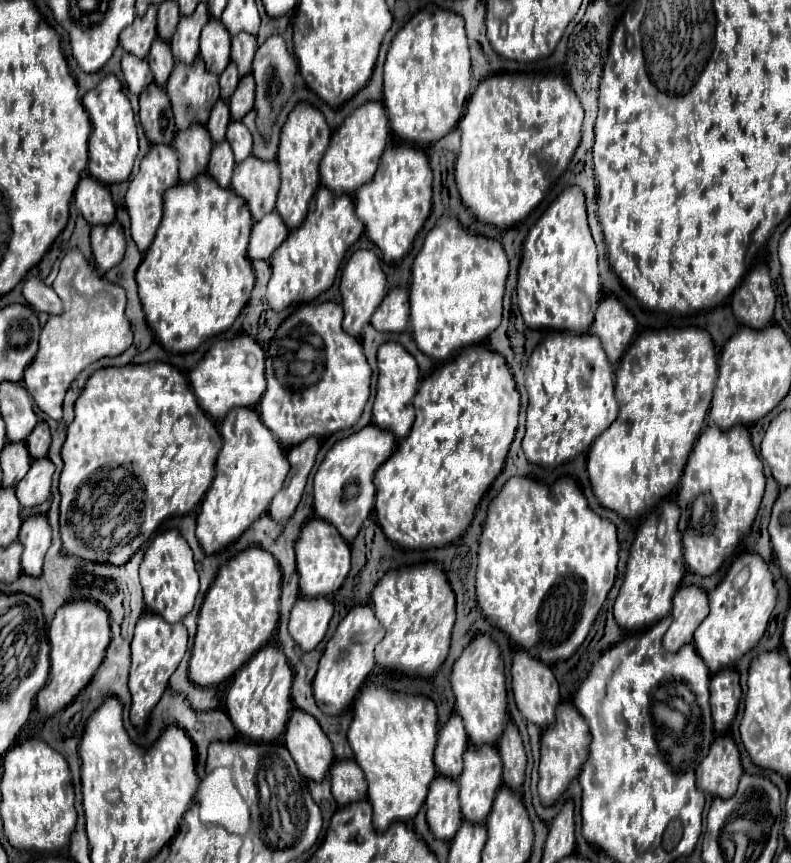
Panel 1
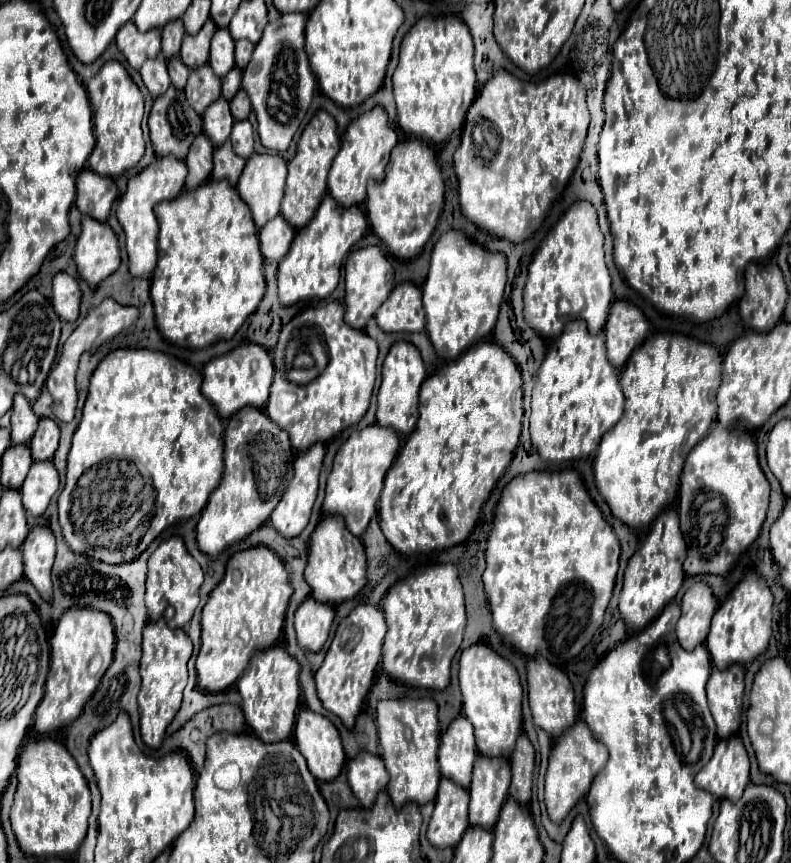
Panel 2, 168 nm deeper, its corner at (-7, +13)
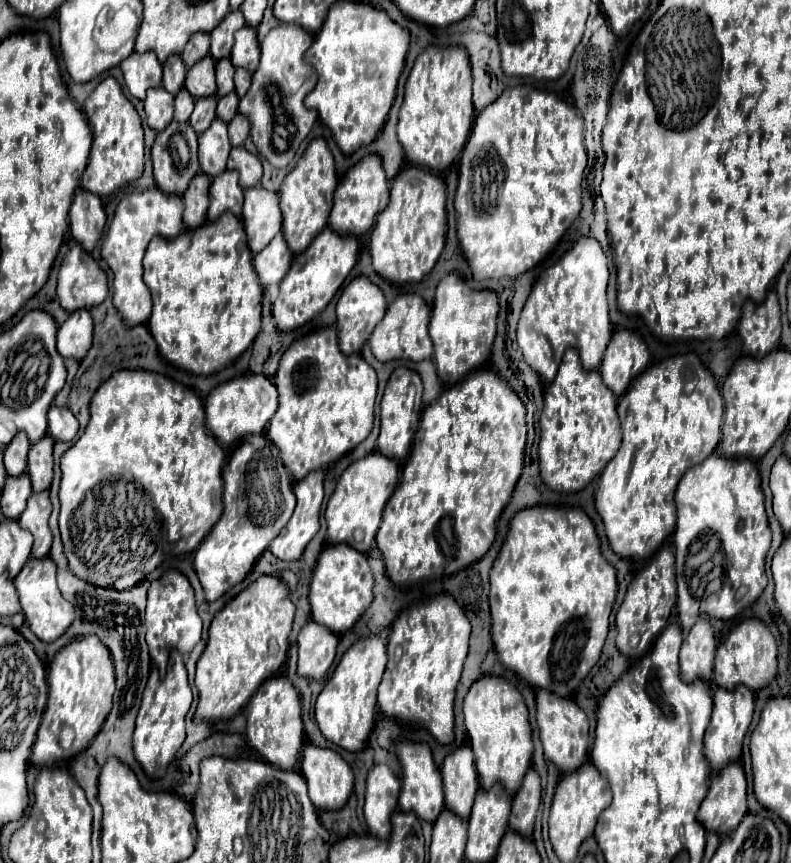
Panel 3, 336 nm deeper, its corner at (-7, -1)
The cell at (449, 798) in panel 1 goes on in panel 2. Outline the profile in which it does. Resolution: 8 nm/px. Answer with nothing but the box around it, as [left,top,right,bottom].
[427,779,469,847]

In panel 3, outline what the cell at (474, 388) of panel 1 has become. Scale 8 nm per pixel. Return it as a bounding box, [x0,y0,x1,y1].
[377,371,525,587]

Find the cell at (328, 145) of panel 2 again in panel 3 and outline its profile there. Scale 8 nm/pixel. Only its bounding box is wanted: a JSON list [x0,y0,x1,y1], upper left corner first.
[279,137,339,255]

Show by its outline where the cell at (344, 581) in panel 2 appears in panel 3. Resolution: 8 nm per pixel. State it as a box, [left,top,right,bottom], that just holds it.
[309,545,373,635]

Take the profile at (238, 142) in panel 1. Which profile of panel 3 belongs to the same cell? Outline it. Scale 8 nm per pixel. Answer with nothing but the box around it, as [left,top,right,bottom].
[227,147,263,189]

